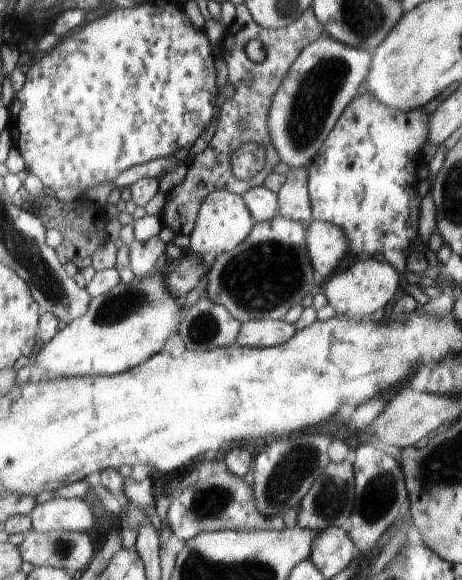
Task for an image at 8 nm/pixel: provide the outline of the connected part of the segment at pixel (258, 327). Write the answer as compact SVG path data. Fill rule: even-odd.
M273 319L244 322L237 344L240 347L274 347L288 341L294 334L294 324Z

